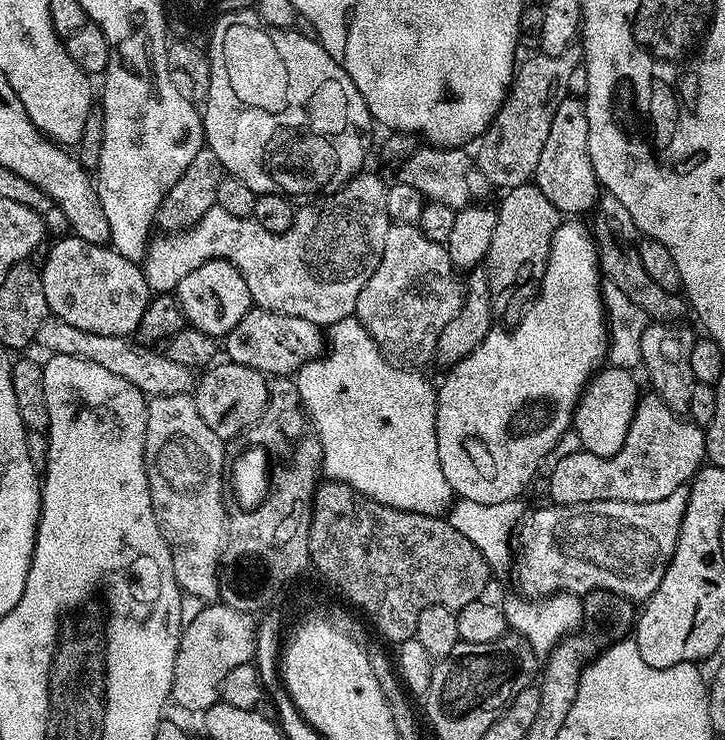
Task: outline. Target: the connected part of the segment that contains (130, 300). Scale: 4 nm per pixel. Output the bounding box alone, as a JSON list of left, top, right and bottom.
[40,234,150,337]

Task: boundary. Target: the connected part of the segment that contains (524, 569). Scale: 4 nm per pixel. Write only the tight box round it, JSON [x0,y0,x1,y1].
[518,487,688,602]

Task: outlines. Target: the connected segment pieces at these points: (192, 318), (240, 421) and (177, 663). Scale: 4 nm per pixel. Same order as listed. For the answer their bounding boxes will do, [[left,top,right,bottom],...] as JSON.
[[174,260,254,338],[194,362,268,442],[171,602,258,714]]

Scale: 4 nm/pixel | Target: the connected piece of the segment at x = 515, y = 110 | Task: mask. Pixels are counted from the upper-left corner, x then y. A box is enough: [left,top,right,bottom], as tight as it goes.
[475,50,578,190]

